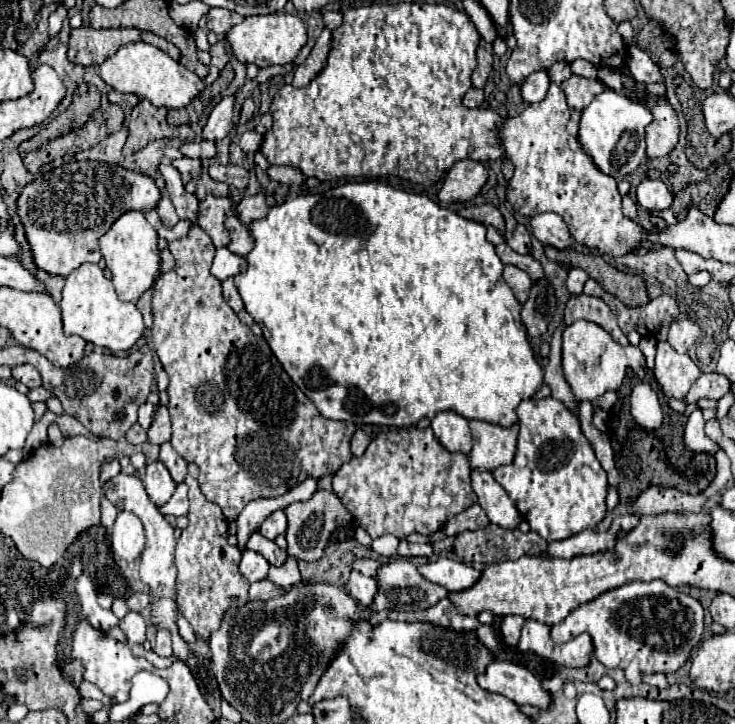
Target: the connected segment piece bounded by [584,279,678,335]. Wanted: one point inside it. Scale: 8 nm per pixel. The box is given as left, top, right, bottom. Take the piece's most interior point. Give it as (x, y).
(645, 319)

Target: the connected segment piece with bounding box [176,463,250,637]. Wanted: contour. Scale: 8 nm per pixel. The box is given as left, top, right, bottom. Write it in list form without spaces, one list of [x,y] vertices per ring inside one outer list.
[[[188,463],[186,483],[190,487],[190,513],[188,513],[188,527],[182,531],[176,543],[176,569],[178,569],[178,605],[192,625],[196,635],[208,637],[212,631],[220,627],[220,619],[226,607],[240,607],[248,601],[248,587],[250,583],[238,571],[240,551],[228,545],[228,523],[222,515],[222,509],[212,501],[206,501],[198,487],[198,465]]]

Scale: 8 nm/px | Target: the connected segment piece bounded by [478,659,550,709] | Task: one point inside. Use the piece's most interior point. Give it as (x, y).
(517, 683)

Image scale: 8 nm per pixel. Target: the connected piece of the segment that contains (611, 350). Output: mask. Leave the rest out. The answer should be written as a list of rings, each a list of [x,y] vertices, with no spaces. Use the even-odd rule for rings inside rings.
[[[574,321],[566,327],[562,335],[562,369],[564,377],[572,387],[572,393],[578,401],[594,401],[606,391],[618,391],[626,369],[630,367],[640,380],[647,375],[646,361],[638,346],[622,346],[616,343],[600,325],[590,321]]]

